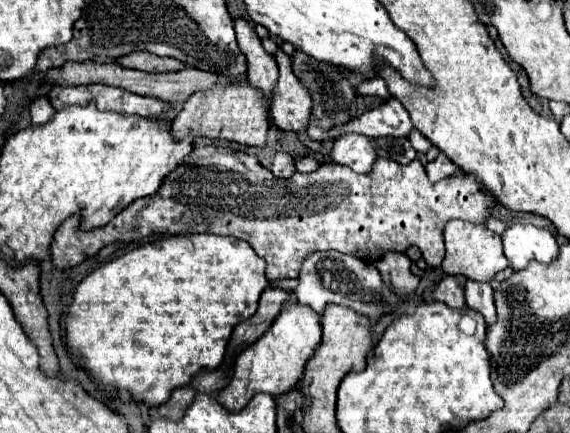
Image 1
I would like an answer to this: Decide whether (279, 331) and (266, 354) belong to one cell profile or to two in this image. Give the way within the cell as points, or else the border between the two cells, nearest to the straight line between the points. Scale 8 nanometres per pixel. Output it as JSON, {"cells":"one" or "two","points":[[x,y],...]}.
{"cells":"one","points":[[273,344],[263,342]]}

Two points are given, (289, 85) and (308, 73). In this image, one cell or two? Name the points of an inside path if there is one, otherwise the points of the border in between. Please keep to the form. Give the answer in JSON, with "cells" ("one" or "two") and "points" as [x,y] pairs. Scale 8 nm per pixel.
{"cells":"two","points":[[292,58],[293,73],[299,78],[304,88],[309,90],[313,100],[310,121],[306,132]]}

